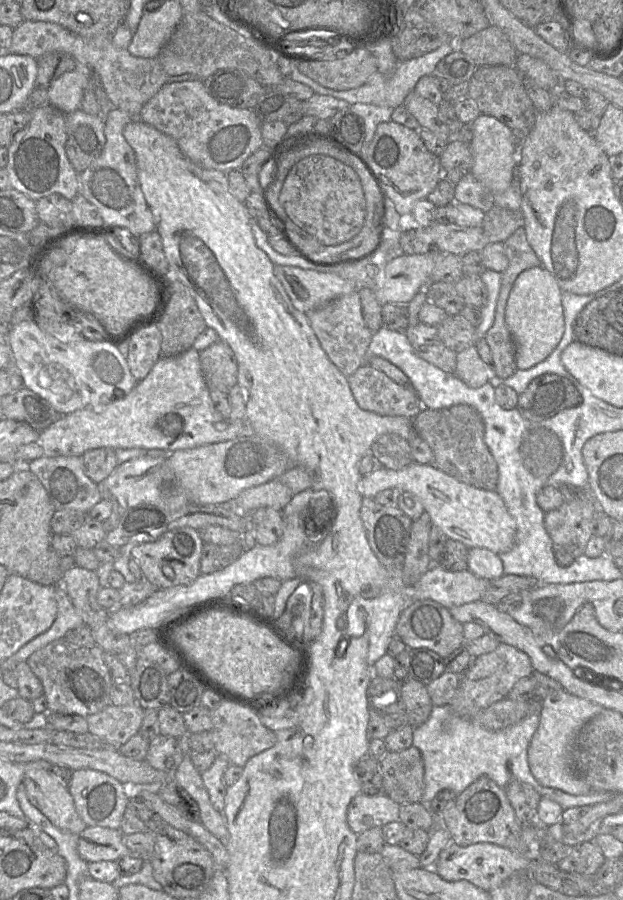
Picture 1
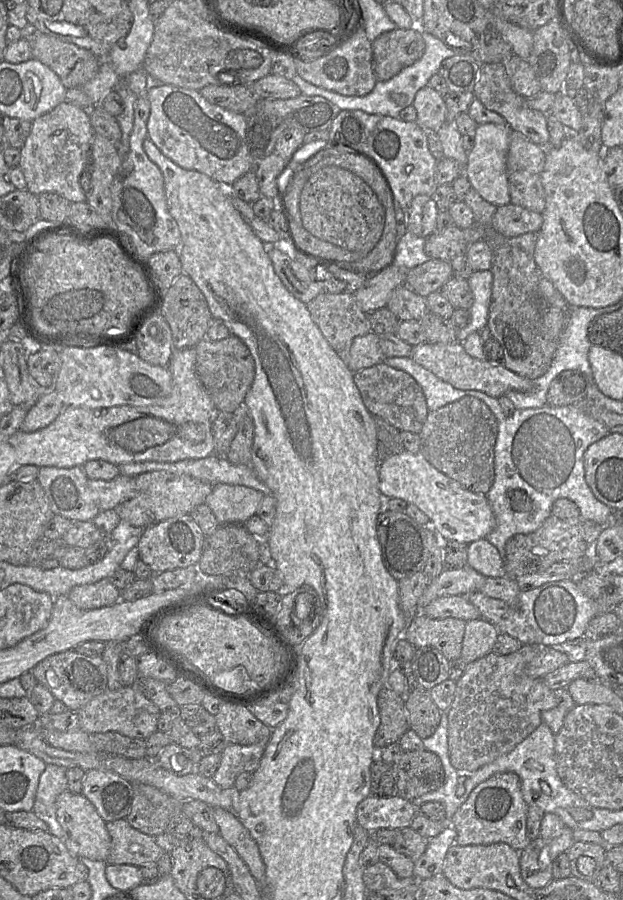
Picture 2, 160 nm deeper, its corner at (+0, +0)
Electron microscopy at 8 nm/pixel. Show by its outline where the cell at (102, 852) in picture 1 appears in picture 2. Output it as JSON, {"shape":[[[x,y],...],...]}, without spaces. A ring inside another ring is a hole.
{"shape":[[[126,818],[106,822],[106,828],[111,837],[111,850],[106,859],[108,864],[129,864],[143,866],[146,864],[156,864],[158,859],[165,852],[155,841],[155,837],[144,834],[133,828]]]}

